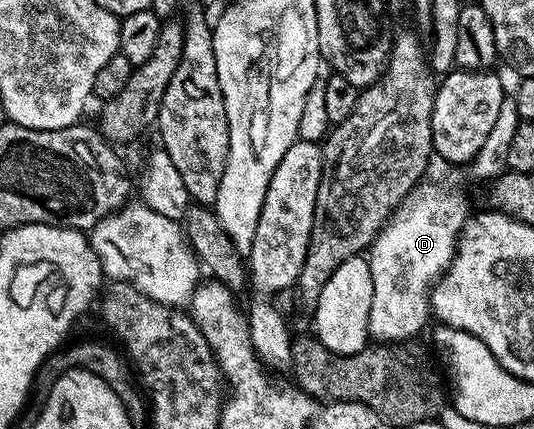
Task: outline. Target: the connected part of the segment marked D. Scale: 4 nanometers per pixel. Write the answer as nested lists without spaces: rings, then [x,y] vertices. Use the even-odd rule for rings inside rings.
[[[421,181],[392,212],[391,218],[373,240],[370,254],[367,256],[374,281],[374,301],[370,307],[368,322],[368,333],[373,340],[384,345],[392,345],[397,341],[412,341],[415,340],[412,338],[427,325],[432,315],[432,289],[451,265],[452,258],[456,255],[456,244],[460,242],[460,230],[469,218],[468,199],[456,183]]]

